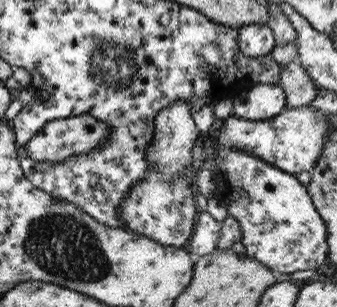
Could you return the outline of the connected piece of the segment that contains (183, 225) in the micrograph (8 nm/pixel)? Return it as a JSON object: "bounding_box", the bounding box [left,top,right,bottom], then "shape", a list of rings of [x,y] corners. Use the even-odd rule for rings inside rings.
{"bounding_box":[117,101,200,248],"shape":[[[176,101],[170,106],[160,110],[153,122],[153,135],[149,147],[145,150],[144,158],[149,162],[149,171],[137,182],[134,183],[121,198],[117,206],[117,216],[123,222],[123,228],[144,235],[154,242],[164,246],[186,248],[188,240],[194,231],[197,211],[194,209],[192,200],[192,176],[196,174],[192,166],[192,145],[200,139],[199,130],[195,127],[193,118],[189,111],[190,105]]]}

